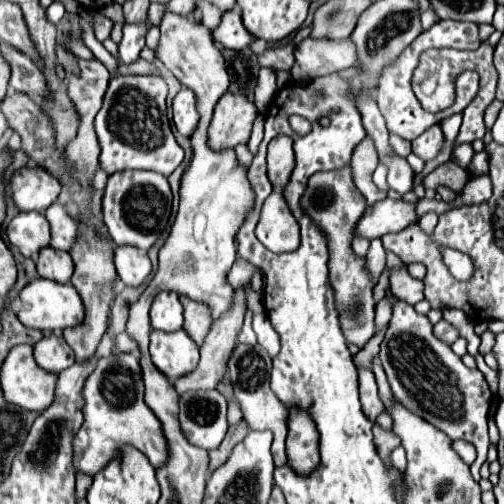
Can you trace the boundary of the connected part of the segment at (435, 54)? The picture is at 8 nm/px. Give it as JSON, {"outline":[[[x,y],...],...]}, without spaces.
{"outline":[[[482,42],[478,50],[474,52],[460,52],[460,50],[428,50],[420,56],[418,68],[412,77],[412,88],[416,98],[420,100],[420,104],[428,110],[428,112],[440,112],[444,108],[448,108],[454,102],[454,78],[456,74],[460,74],[474,68],[480,74],[480,92],[476,94],[470,108],[464,110],[464,122],[460,128],[458,138],[454,140],[454,146],[460,146],[464,142],[474,142],[478,138],[484,138],[486,134],[486,126],[484,126],[484,110],[486,106],[494,100],[496,94],[496,84],[498,84],[498,76],[496,76],[496,68],[492,62],[492,46],[488,42]]]}

